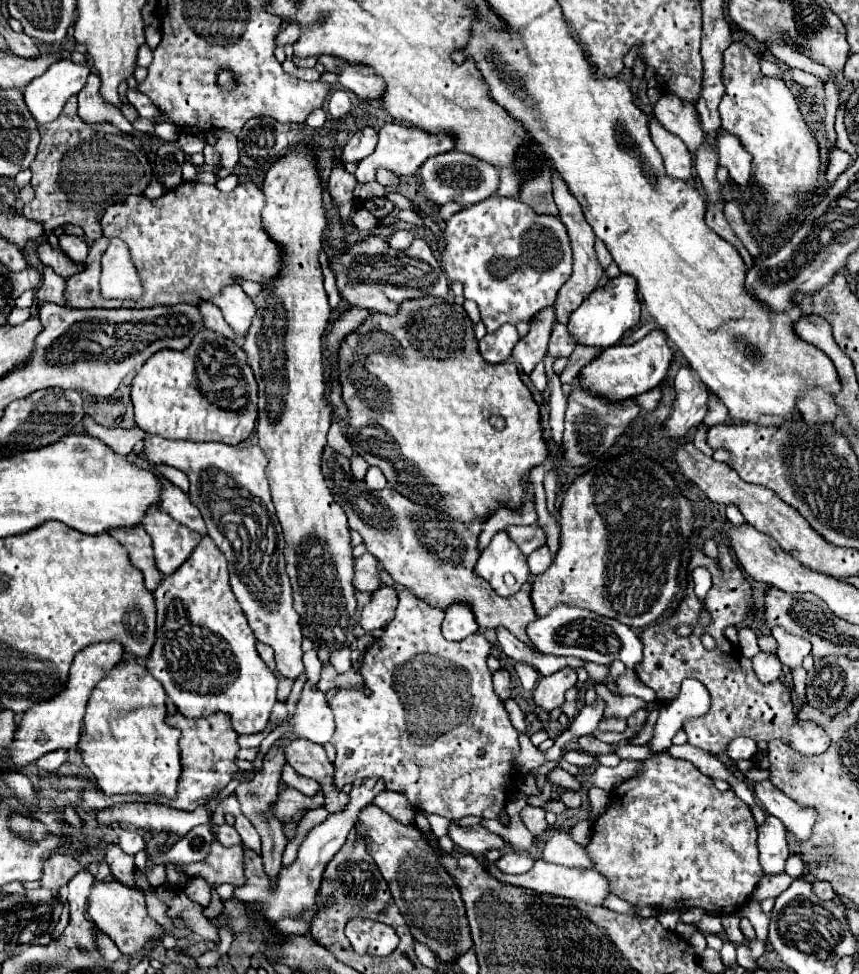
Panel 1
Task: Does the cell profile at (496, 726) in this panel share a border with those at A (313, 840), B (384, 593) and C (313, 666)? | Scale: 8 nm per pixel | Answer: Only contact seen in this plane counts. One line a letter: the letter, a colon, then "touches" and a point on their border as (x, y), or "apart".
A: touches (380, 777)
B: touches (395, 608)
C: touches (333, 720)

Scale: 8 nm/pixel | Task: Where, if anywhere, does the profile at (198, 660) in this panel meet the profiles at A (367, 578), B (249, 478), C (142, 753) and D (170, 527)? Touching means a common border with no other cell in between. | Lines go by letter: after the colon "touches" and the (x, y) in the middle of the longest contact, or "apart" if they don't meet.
A: apart
B: touches (231, 587)
C: touches (155, 678)
D: touches (184, 560)

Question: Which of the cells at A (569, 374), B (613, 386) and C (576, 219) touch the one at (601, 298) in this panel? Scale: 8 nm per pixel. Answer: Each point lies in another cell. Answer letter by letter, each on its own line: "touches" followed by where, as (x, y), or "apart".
A: touches (589, 346)
B: touches (609, 346)
C: touches (579, 305)

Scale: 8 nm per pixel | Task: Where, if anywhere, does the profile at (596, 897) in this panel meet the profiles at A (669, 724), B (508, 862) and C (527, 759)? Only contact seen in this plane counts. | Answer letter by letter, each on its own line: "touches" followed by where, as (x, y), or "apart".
A: apart
B: touches (514, 873)
C: apart

